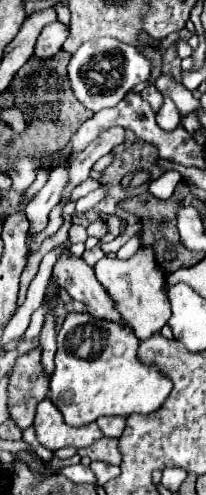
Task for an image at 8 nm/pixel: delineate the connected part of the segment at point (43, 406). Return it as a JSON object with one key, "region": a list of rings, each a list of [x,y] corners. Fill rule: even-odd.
{"region":[[[44,399],[38,403],[34,429],[36,429],[38,441],[50,451],[56,451],[60,447],[82,449],[102,437],[102,431],[98,429],[96,423],[84,425],[80,429],[66,425],[62,419],[62,413],[54,407],[54,403],[50,399]]]}

